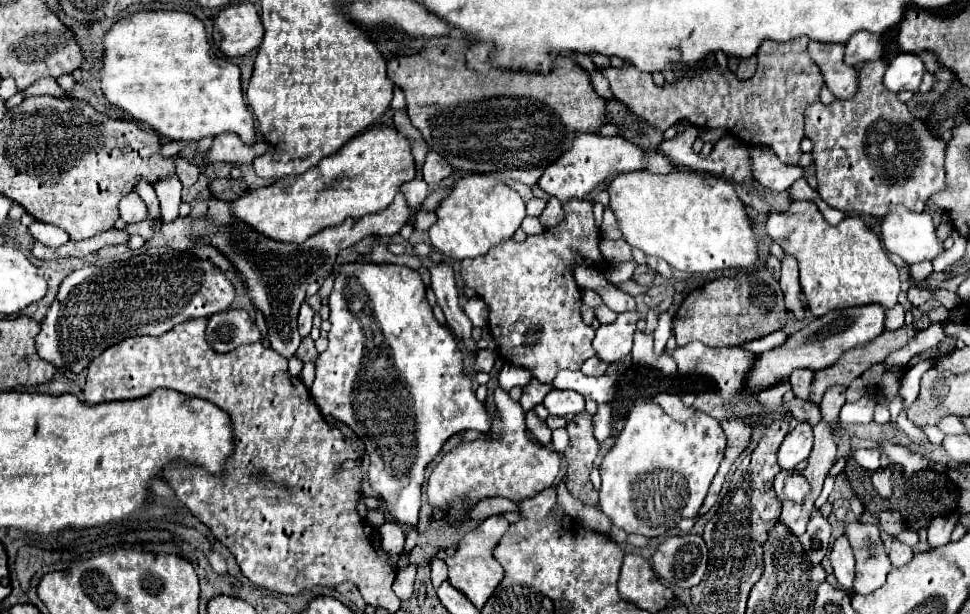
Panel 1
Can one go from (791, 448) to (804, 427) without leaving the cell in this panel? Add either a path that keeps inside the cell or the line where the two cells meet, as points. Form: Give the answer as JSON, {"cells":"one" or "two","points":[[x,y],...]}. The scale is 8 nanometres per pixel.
{"cells":"one","points":[[795,436]]}

